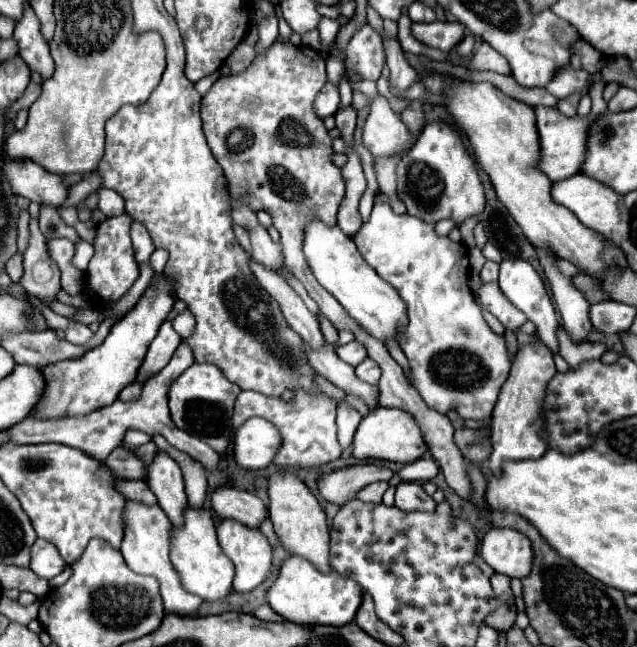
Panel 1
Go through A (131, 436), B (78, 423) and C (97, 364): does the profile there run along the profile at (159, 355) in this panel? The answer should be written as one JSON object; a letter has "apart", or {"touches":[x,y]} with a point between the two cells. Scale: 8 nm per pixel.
{"A":"apart","B":{"touches":[166,365]},"C":{"touches":[147,349]}}

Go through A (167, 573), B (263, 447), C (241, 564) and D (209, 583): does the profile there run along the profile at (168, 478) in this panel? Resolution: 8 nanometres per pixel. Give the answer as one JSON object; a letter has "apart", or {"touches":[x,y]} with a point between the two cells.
{"A":{"touches":[166,514]},"B":"apart","C":"apart","D":{"touches":[183,518]}}

